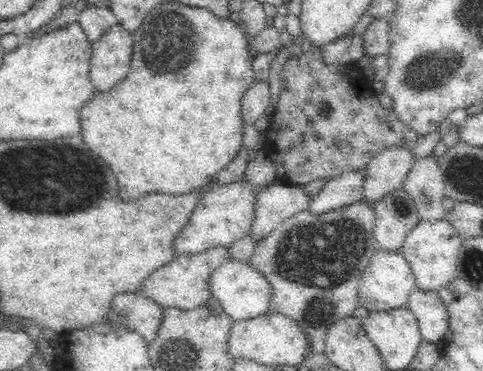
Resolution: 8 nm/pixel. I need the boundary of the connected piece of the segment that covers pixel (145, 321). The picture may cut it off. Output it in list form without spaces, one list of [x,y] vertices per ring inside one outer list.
[[[139,290],[117,293],[113,308],[116,309],[115,313],[121,315],[117,317],[117,322],[137,329],[145,336],[145,340],[150,342],[157,335],[159,327],[163,325],[167,307],[149,294],[145,294],[143,290]]]

